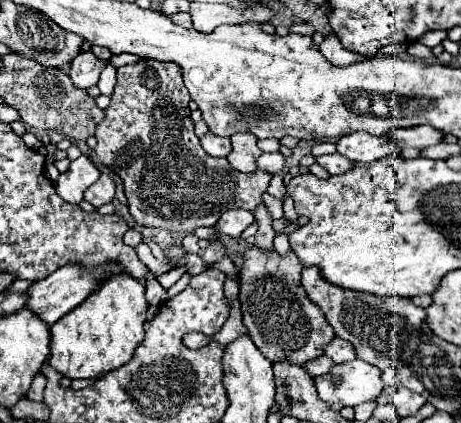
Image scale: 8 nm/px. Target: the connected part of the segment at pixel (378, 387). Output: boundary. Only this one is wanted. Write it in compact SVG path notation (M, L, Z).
M360 359L334 365L326 375L316 377L314 383L316 383L316 389L318 389L318 397L328 405L340 403L340 405L356 407L356 405L360 405L364 401L376 401L384 391L384 381L382 381L380 369L366 363L366 361L360 361Z

